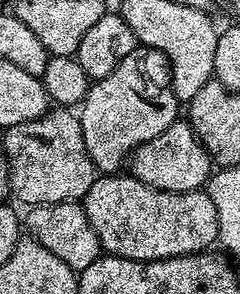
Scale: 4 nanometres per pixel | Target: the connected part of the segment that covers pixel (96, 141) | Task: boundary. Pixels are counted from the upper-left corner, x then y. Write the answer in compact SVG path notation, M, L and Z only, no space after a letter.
M140 46L125 61L109 73L109 77L94 80L87 88L87 96L77 111L77 118L81 125L81 133L85 141L87 156L91 159L96 172L115 173L119 167L128 162L131 152L136 151L145 141L153 141L153 137L161 137L169 125L173 125L180 118L181 103L175 98L175 90L171 88L171 69L164 55L152 47Z

